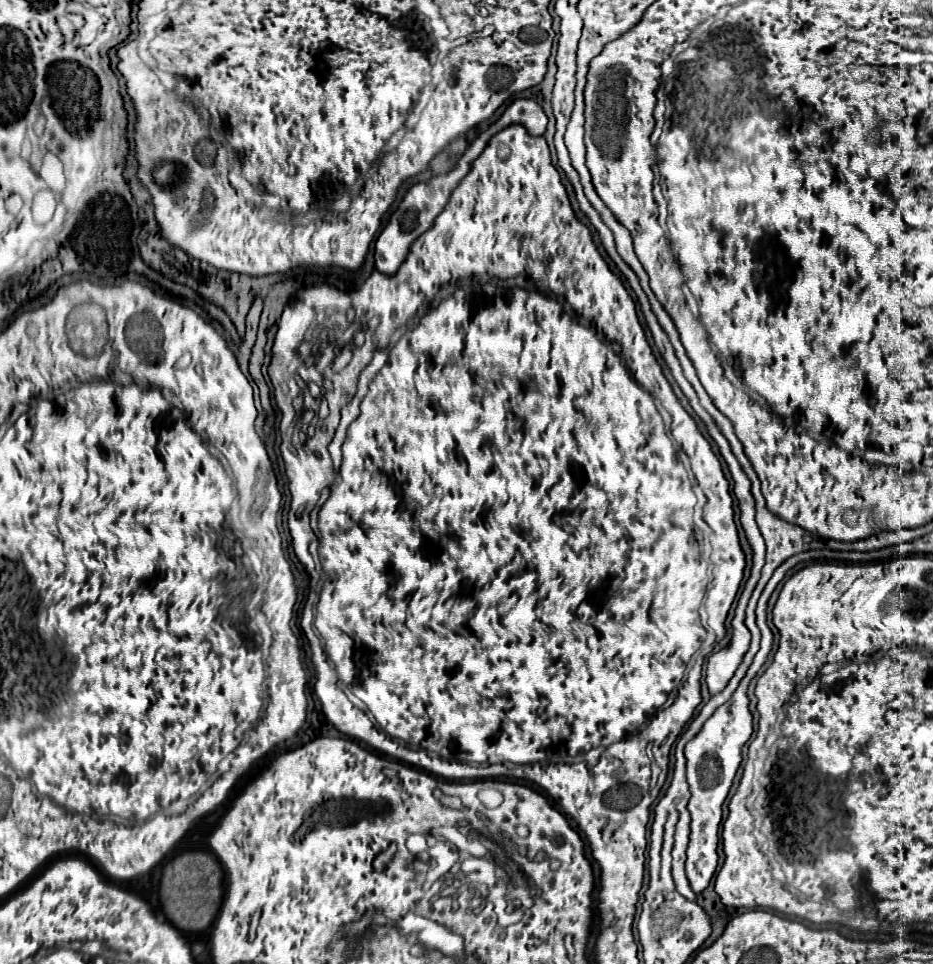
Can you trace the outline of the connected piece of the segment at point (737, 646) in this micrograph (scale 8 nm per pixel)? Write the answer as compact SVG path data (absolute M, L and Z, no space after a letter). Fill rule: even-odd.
M741 594L737 610L735 610L735 618L733 618L733 638L729 642L727 648L719 650L717 654L709 656L707 660L707 672L705 672L705 682L709 686L711 694L721 692L729 678L735 674L735 670L739 668L743 654L749 650L749 642L751 642L751 634L749 628L745 626L745 610L747 610L747 594Z

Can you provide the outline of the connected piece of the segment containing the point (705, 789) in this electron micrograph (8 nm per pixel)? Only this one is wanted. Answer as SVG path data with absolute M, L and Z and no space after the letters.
M809 550L803 554L795 554L791 556L783 566L779 566L779 570L775 570L771 582L765 586L761 598L759 598L759 606L757 606L757 624L761 628L761 650L755 654L755 662L751 664L751 670L747 672L747 678L743 678L743 682L739 684L739 688L735 690L735 694L731 696L731 702L727 702L727 706L721 706L719 710L715 710L715 714L707 720L707 724L703 724L703 730L685 746L685 758L687 758L687 782L691 788L691 800L689 800L689 812L691 812L691 836L689 836L689 848L687 848L687 862L685 862L685 870L687 870L687 878L689 884L693 888L695 894L701 894L713 880L717 864L719 864L719 854L717 854L717 832L719 832L719 822L721 822L721 814L723 814L723 802L733 786L733 778L739 770L741 764L741 748L745 746L745 742L751 738L753 734L753 714L749 710L749 696L747 696L747 688L749 682L755 678L755 674L761 670L761 666L767 662L767 656L771 652L771 644L773 644L773 634L767 626L767 602L773 594L773 590L777 588L777 584L783 580L783 576L787 574L787 570L791 570L795 564L799 562L817 562L817 560L825 560L825 562L869 562L869 552L835 552L835 550Z

